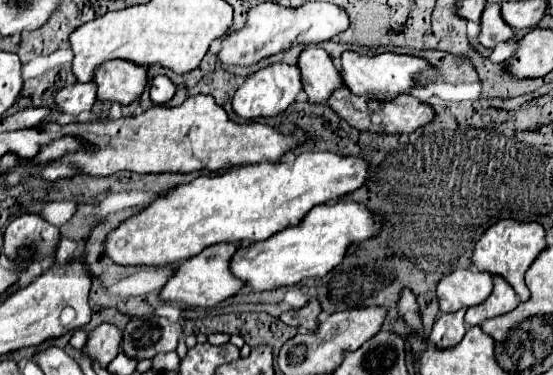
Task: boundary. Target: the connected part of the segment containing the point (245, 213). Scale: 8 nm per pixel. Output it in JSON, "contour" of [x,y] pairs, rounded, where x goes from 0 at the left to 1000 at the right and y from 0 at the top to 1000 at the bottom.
{"contour":[[[548,405],[530,432],[468,432],[418,448],[396,469],[360,469],[345,491],[302,507],[298,523],[284,528],[255,571],[226,587],[193,629],[190,672],[204,699],[226,709],[295,709],[349,688],[396,645],[472,645],[515,608],[541,603],[566,549],[591,544],[653,501],[664,485],[664,453],[667,432],[656,421],[602,405]]]}

